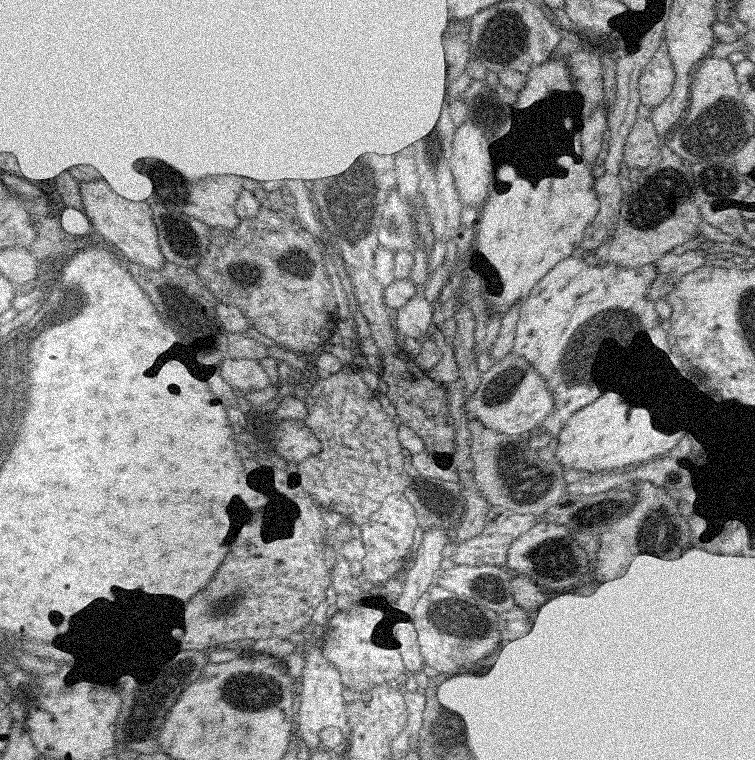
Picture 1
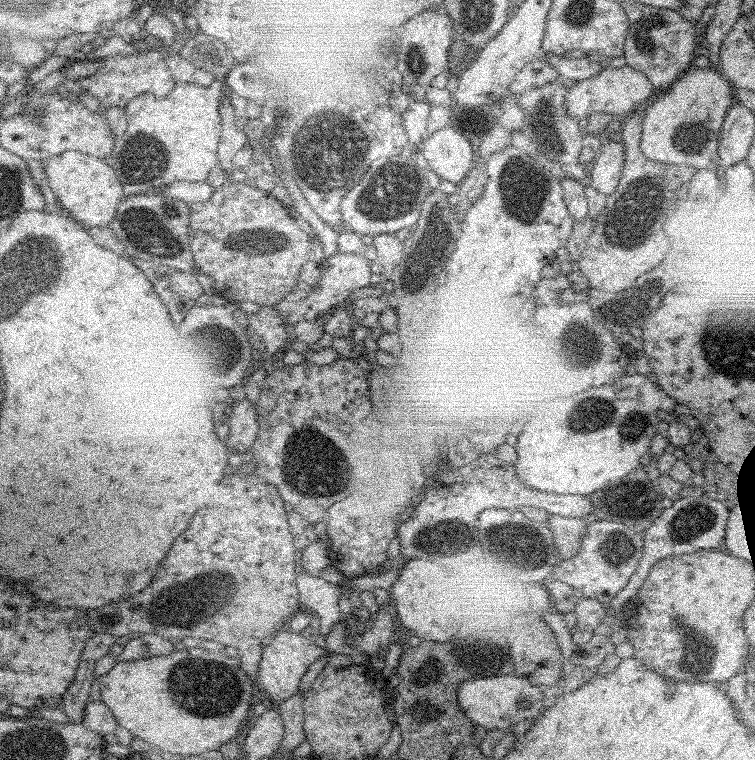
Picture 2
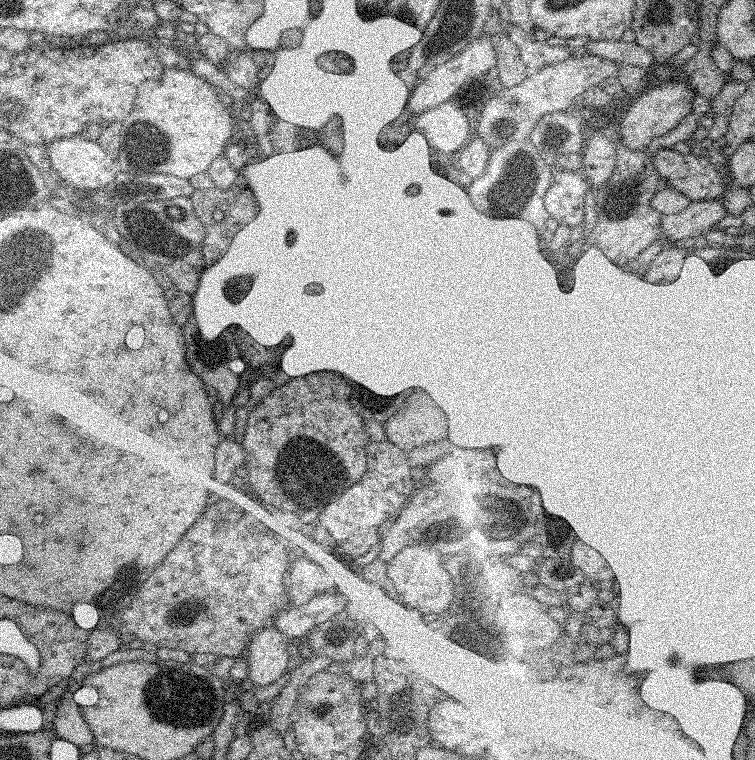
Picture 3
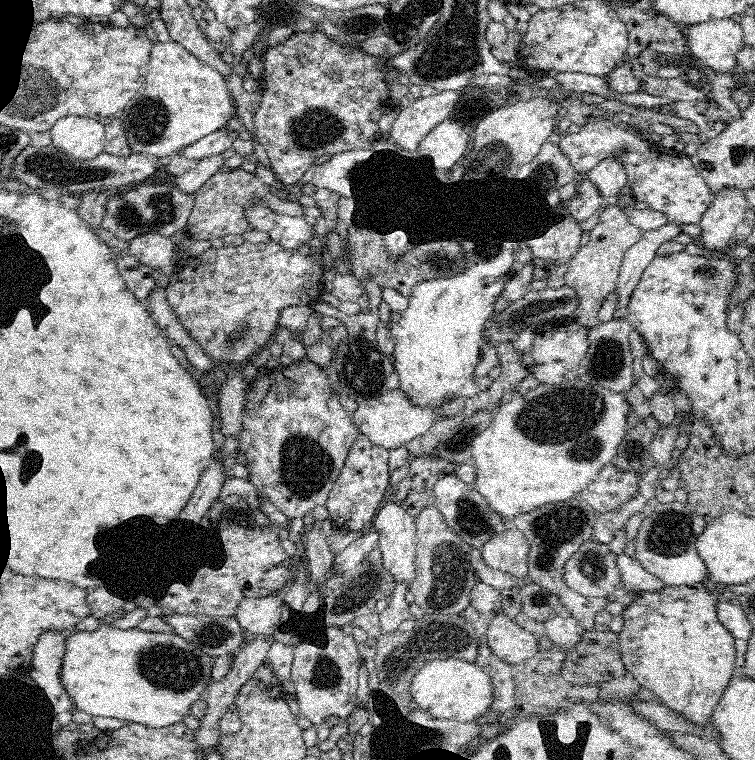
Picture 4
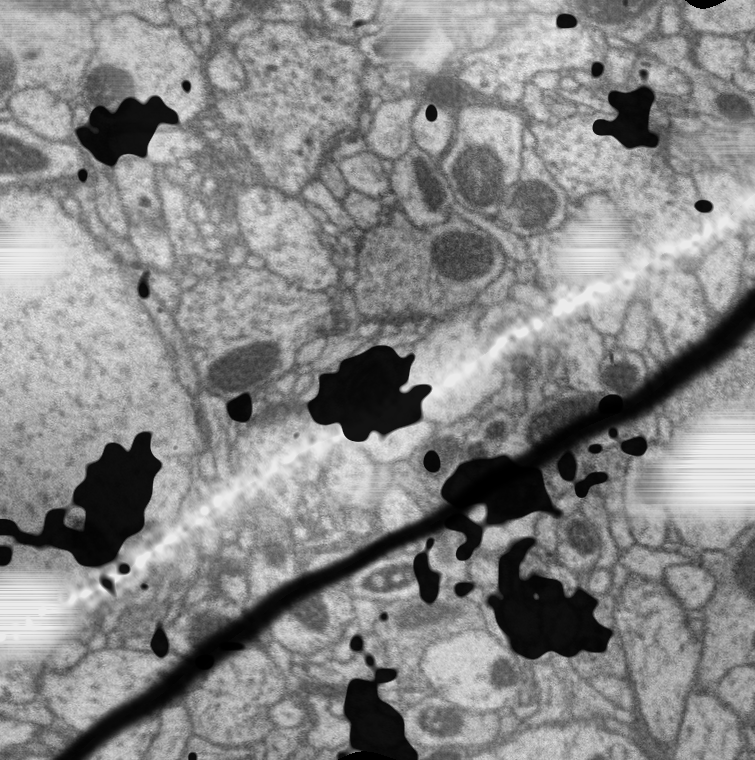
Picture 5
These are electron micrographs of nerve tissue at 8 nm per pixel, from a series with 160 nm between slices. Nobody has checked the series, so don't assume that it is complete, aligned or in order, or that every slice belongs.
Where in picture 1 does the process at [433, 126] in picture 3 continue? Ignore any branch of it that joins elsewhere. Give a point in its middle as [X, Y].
[471, 158]

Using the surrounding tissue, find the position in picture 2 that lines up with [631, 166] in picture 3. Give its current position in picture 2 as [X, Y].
[626, 190]

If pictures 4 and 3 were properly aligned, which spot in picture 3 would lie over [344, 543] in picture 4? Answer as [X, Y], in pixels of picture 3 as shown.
[341, 546]

